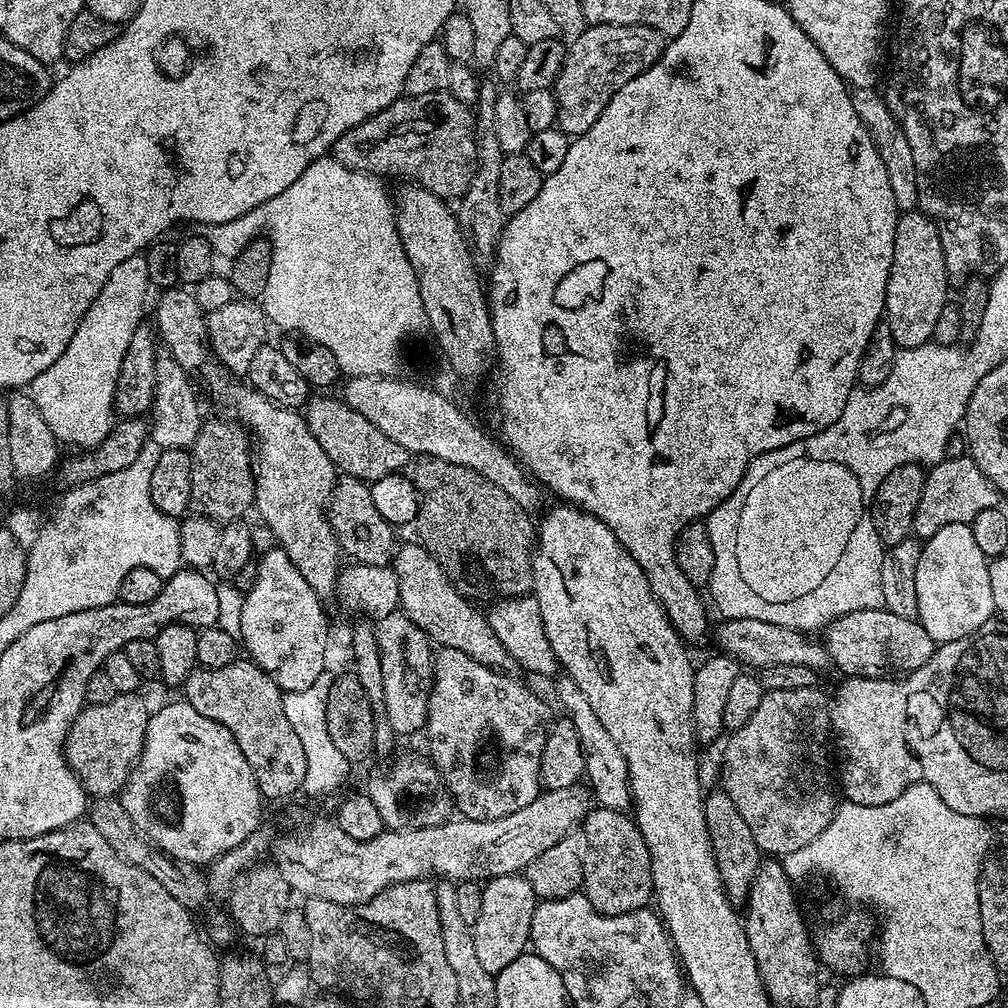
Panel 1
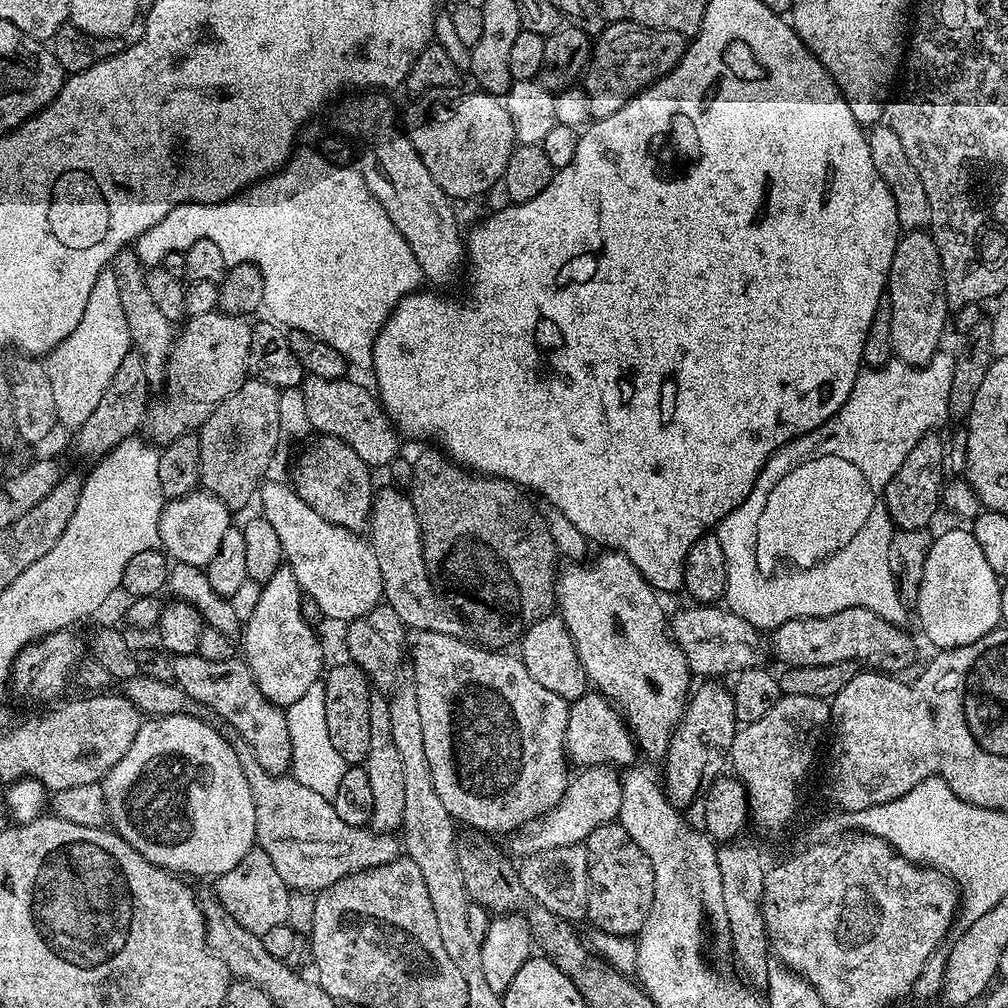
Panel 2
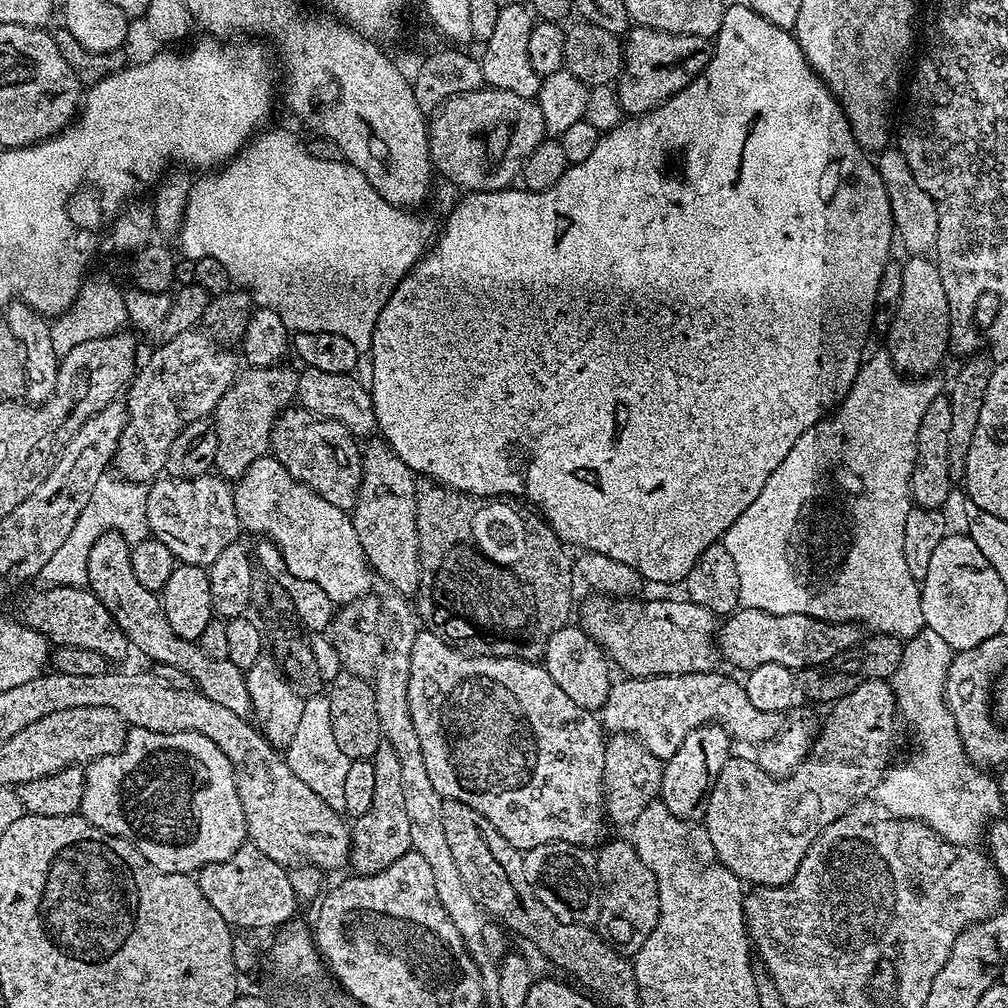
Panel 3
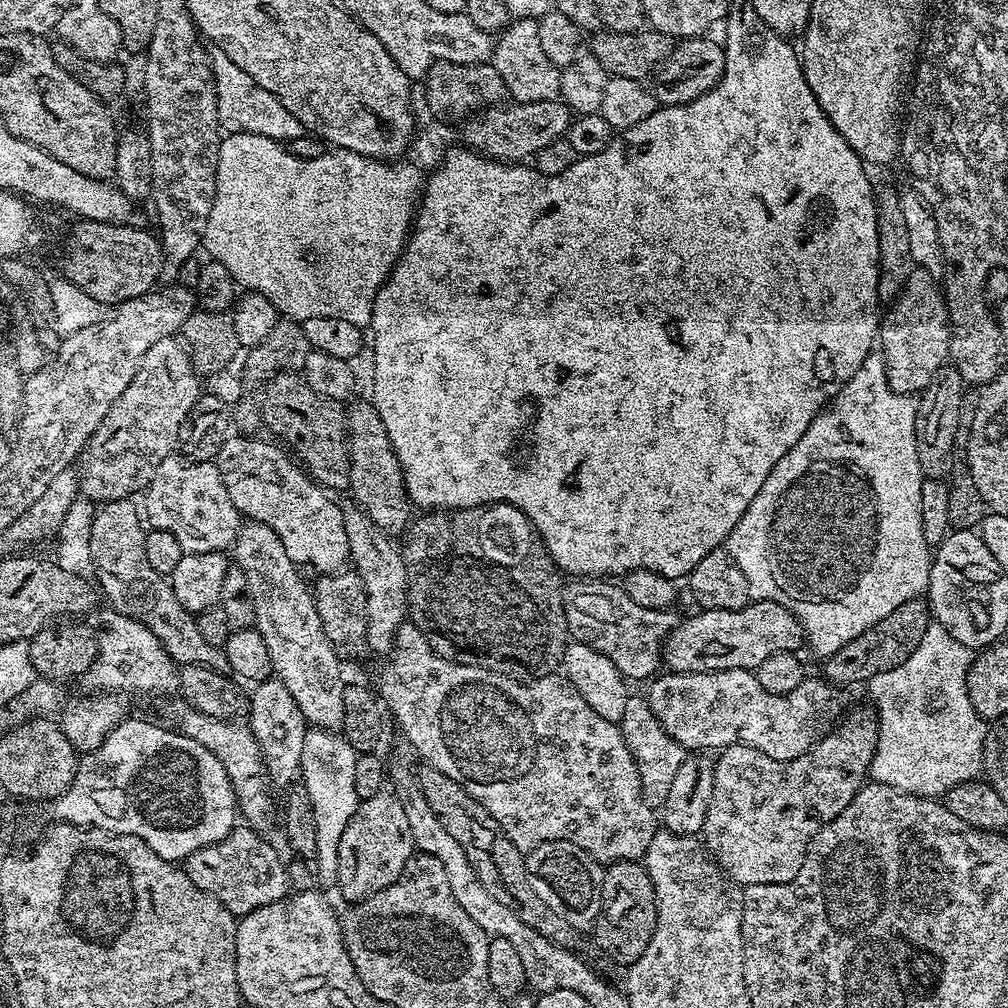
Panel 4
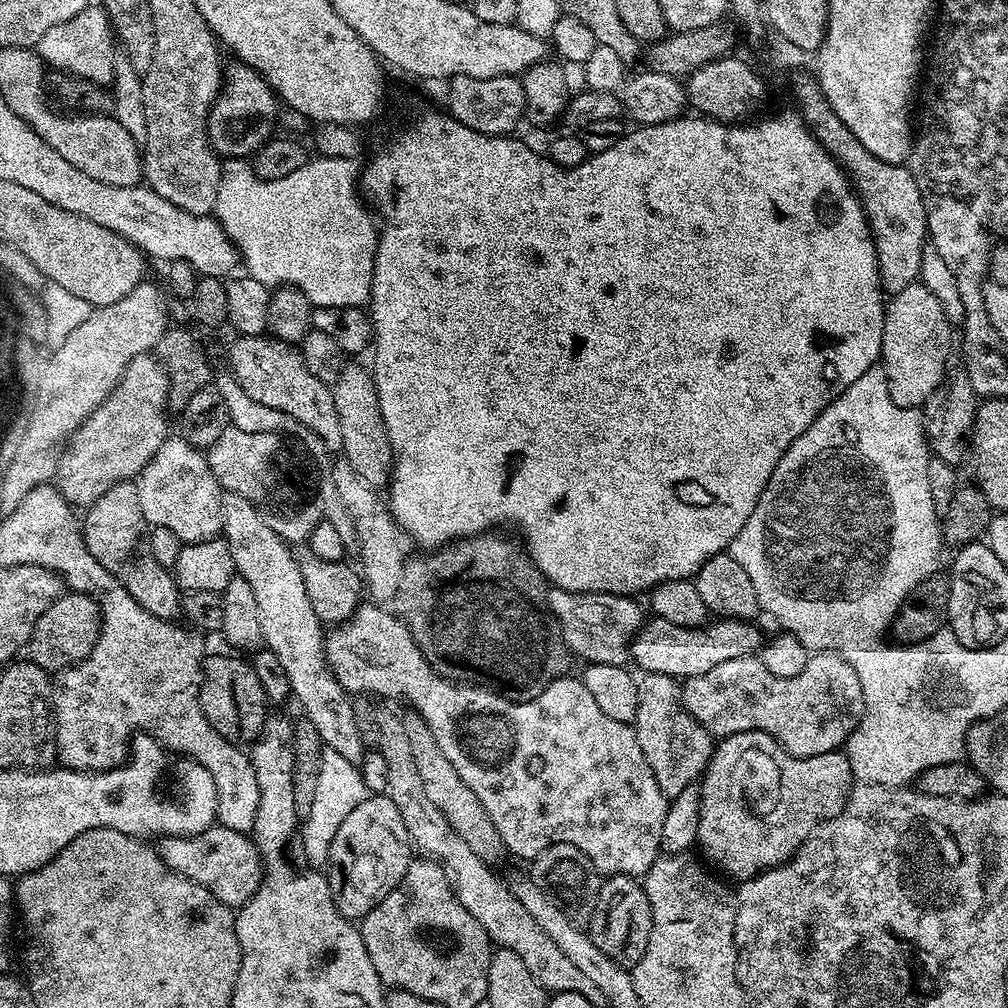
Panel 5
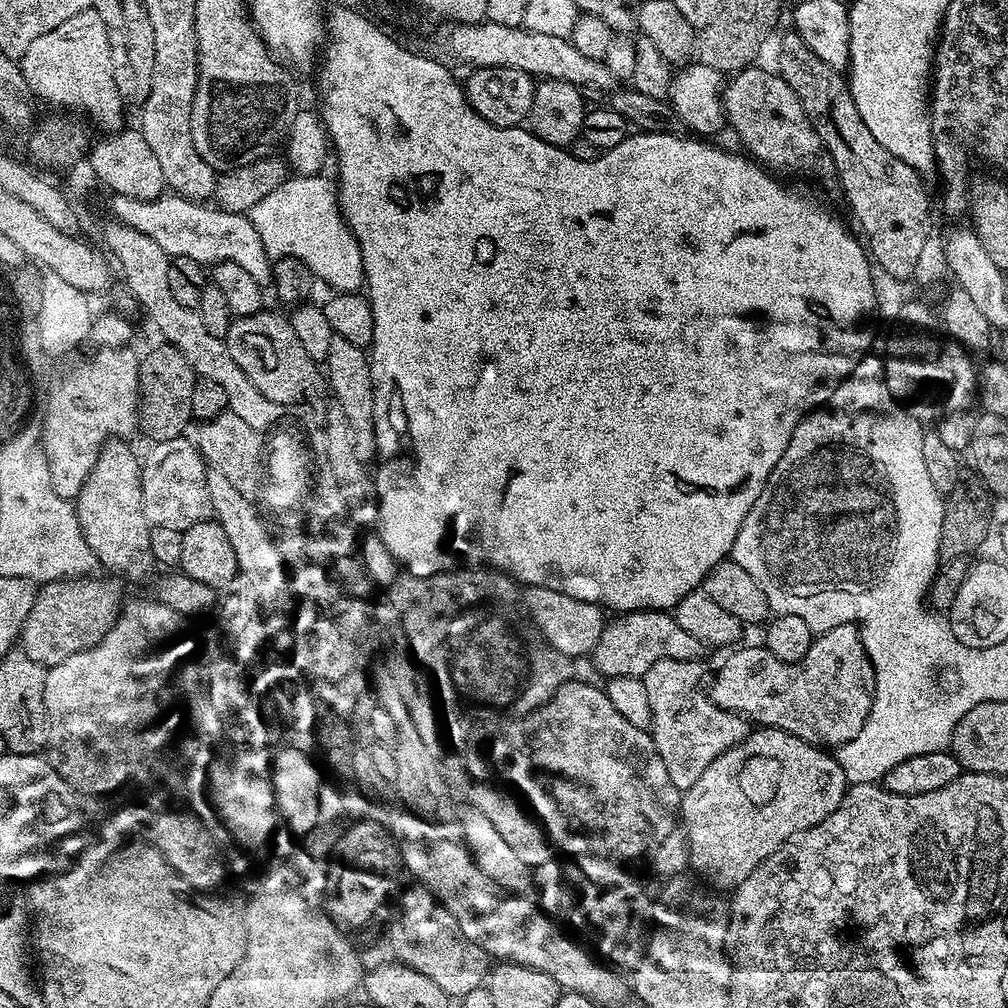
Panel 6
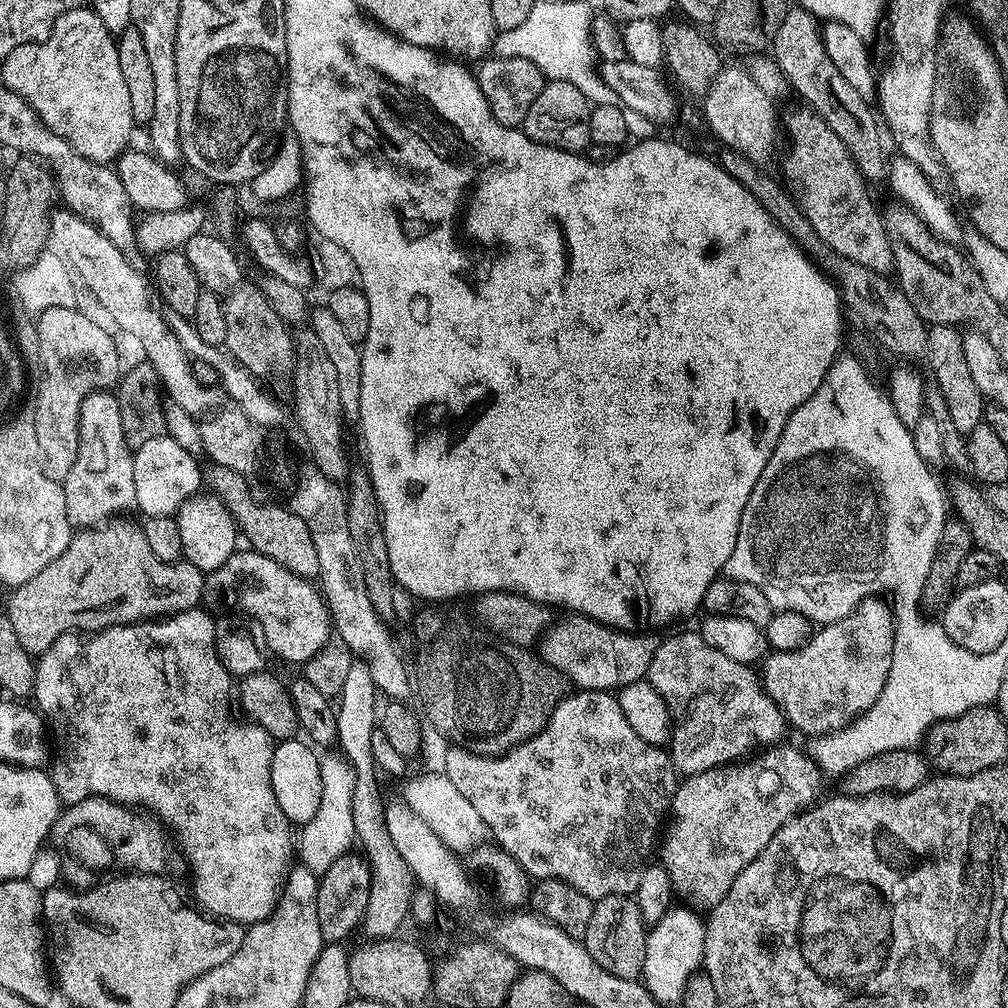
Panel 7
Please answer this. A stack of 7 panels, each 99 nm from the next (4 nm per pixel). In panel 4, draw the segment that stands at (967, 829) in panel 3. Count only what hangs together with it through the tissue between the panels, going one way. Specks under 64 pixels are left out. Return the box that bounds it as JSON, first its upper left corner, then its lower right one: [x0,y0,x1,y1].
[866,630,986,797]

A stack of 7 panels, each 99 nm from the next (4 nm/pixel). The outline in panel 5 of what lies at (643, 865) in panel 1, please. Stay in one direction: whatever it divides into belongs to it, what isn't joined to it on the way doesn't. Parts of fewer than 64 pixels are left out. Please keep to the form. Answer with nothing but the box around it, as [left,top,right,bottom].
[586,876,652,969]

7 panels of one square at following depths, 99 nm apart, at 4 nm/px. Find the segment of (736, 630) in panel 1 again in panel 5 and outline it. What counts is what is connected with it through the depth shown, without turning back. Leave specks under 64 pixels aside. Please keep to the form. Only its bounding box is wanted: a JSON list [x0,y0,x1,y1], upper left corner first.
[548,586,646,664]

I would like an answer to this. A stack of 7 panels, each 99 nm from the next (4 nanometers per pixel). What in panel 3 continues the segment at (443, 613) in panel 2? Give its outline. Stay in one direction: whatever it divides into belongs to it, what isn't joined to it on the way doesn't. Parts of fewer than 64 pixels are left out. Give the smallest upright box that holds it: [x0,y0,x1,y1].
[350,438,420,597]

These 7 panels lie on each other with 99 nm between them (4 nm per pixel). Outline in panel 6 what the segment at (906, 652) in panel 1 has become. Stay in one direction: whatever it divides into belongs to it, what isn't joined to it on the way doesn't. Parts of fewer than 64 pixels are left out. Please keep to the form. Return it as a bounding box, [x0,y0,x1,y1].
[590,611,702,678]

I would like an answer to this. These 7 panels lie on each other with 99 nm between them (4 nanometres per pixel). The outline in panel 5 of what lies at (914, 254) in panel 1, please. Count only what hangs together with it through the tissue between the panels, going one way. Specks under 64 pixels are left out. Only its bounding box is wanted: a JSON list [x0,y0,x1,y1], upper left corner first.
[879,283,954,408]

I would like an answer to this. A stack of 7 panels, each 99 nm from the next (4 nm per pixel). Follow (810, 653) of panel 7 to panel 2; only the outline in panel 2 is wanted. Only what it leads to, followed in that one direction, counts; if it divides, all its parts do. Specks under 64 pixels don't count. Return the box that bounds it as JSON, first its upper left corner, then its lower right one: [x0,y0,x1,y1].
[564,690,638,769]

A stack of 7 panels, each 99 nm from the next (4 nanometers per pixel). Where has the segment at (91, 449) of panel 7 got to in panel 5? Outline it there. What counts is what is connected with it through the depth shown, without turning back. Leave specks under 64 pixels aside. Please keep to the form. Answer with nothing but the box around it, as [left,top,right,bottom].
[82,483,182,621]

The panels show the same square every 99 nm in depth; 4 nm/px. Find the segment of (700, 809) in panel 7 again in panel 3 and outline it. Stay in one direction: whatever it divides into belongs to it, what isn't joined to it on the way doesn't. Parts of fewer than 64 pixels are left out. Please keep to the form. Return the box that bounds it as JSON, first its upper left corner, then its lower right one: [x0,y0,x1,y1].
[702,680,898,888]

